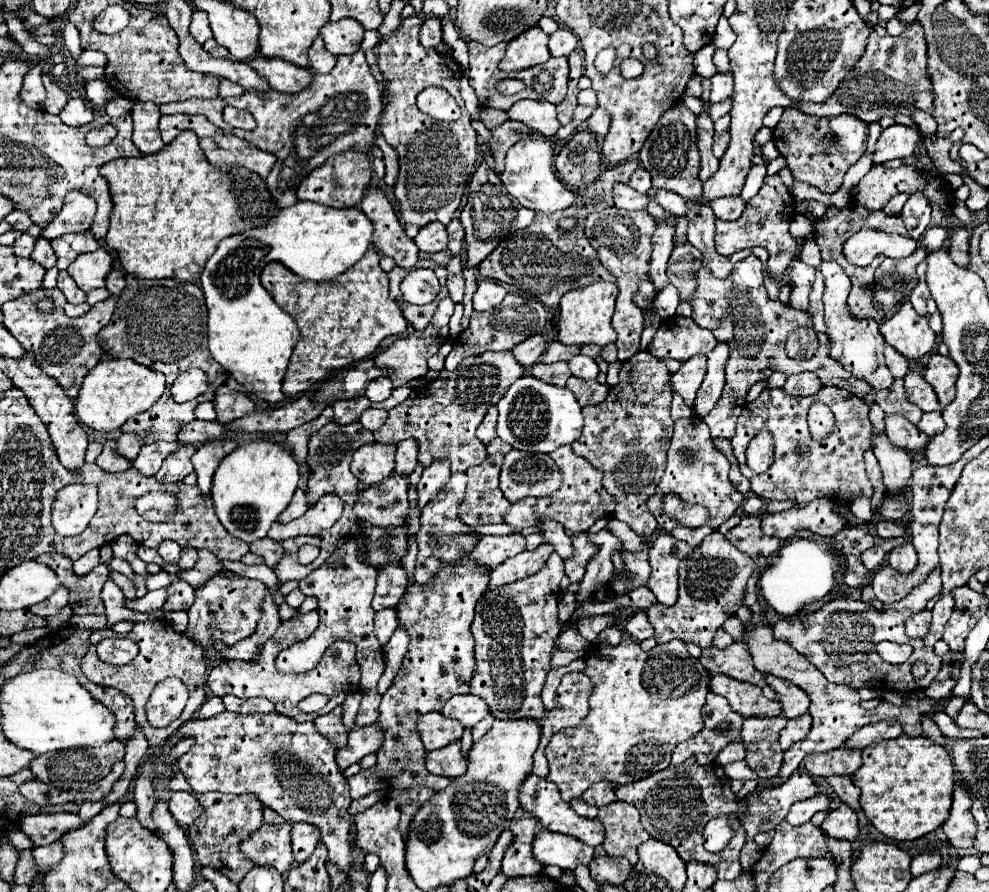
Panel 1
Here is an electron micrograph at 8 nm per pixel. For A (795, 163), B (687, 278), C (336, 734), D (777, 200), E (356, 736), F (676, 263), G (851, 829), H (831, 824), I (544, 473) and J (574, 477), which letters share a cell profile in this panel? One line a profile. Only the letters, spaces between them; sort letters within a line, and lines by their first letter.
A
B F
C
D
E
G H
I
J

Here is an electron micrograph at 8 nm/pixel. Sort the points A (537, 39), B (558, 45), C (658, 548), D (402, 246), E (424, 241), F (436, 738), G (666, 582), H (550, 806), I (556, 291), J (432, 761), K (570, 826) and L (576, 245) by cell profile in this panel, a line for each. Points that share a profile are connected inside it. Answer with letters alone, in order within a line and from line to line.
A
B
C G
D
E
F
H K
I L
J

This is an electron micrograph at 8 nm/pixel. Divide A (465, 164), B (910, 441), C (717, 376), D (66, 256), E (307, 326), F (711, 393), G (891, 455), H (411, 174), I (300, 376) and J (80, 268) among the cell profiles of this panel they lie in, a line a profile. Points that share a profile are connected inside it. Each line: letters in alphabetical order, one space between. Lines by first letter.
A H
B
C F
D
E I
G
J

